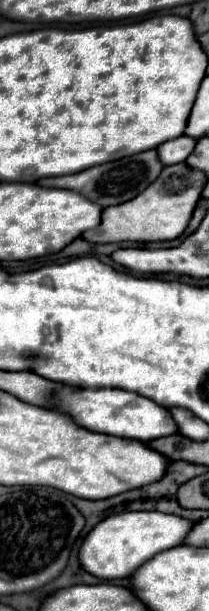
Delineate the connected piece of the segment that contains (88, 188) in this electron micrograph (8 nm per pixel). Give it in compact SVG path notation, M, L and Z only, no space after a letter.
M150 149L150 151L144 151L144 153L132 155L132 157L124 157L124 159L112 161L112 163L90 167L90 169L74 173L74 175L42 179L40 185L56 187L56 189L74 189L74 191L82 193L84 197L88 197L90 201L94 201L98 205L110 207L110 205L120 205L120 203L130 201L132 197L140 195L152 181L156 181L156 177L160 175L162 169L164 169L164 165L158 159L158 151Z

